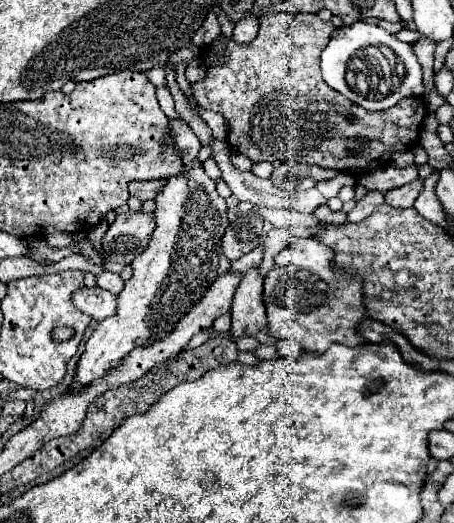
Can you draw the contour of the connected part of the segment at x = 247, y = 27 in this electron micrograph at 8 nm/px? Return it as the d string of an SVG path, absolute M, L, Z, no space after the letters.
M248 16L246 20L240 20L236 24L236 28L232 30L232 38L238 44L248 44L248 42L252 42L256 38L256 32L258 32L258 18Z

